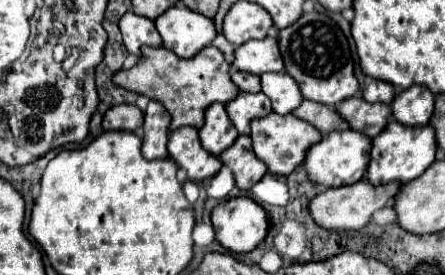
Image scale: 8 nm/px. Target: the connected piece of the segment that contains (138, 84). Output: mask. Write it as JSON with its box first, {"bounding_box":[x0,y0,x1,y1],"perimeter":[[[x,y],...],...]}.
{"bounding_box":[113,46,239,130],"perimeter":[[[145,46],[141,48],[139,62],[129,70],[119,70],[113,76],[113,82],[119,84],[119,88],[125,88],[129,92],[143,94],[151,100],[161,102],[171,114],[171,126],[169,126],[171,130],[177,130],[181,126],[201,128],[203,112],[207,106],[211,106],[213,102],[227,104],[239,94],[227,70],[229,70],[229,64],[223,60],[223,54],[213,46],[203,48],[197,56],[193,56],[193,60],[177,58],[171,50],[165,50],[165,48]]]}

